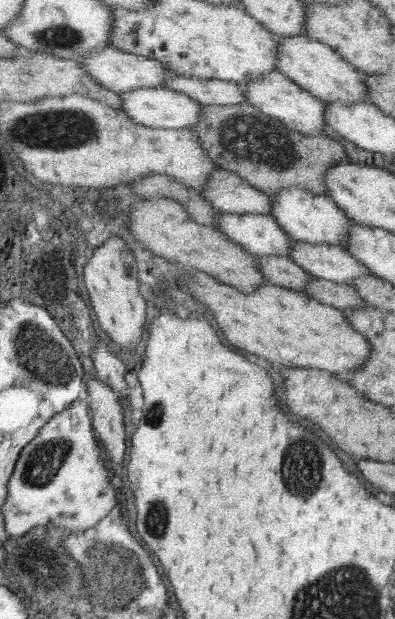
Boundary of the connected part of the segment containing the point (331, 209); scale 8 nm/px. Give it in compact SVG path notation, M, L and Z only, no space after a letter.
M288 187L280 189L278 195L272 198L272 213L270 216L276 218L283 226L283 229L292 235L296 242L306 242L314 244L343 245L347 236L351 234L353 221L346 216L344 210L332 201L328 195L318 195L316 193L303 190L302 187Z

